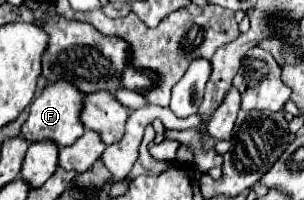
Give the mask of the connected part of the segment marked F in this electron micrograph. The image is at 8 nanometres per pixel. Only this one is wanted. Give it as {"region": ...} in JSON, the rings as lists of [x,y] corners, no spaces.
{"region":[[[68,81],[50,83],[42,91],[42,95],[36,97],[34,103],[30,105],[30,115],[20,129],[20,137],[24,137],[30,143],[50,139],[58,147],[68,147],[84,133],[84,127],[80,123],[80,111],[82,111],[82,93],[74,85],[70,85]]]}

